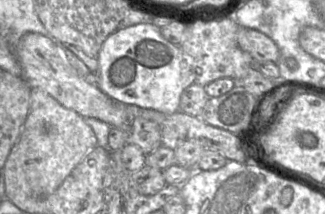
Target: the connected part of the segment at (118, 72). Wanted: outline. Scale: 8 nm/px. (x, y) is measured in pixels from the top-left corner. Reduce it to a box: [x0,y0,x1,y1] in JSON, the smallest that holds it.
[97,23,195,114]

